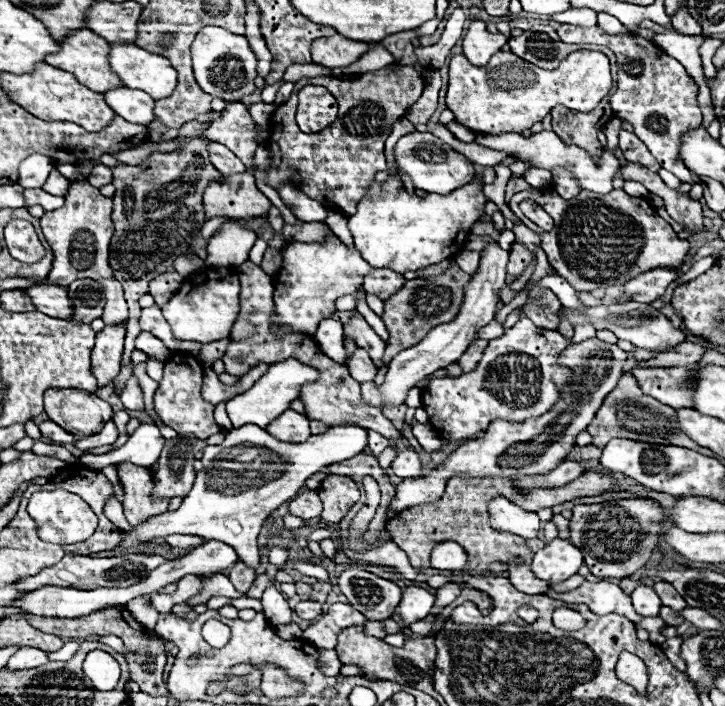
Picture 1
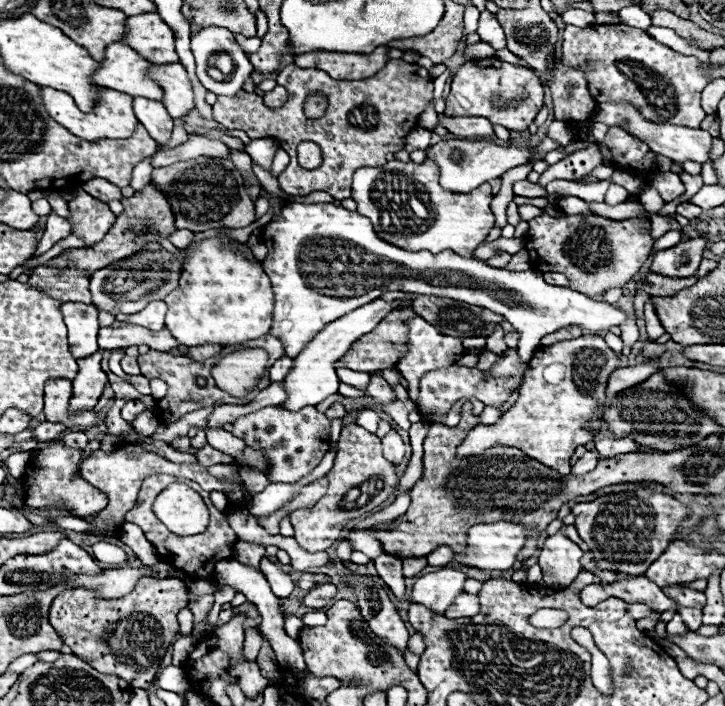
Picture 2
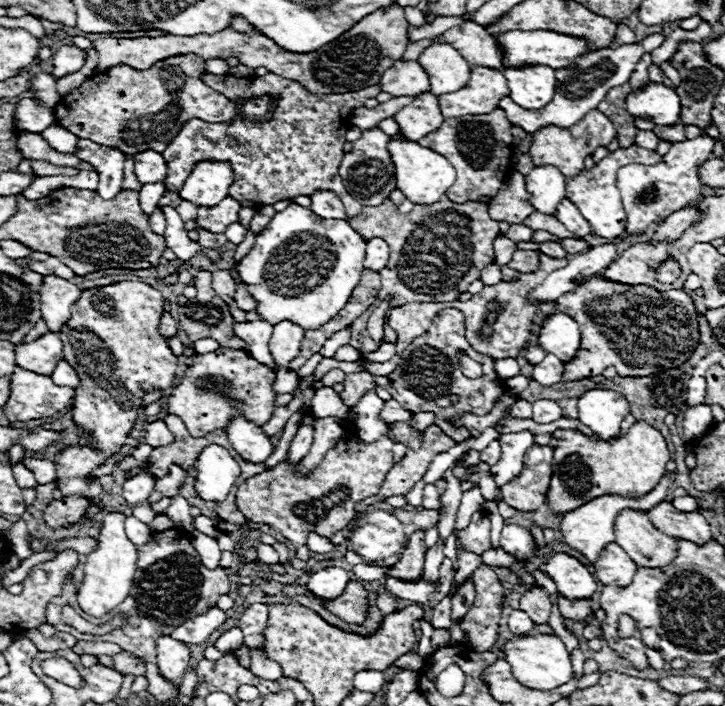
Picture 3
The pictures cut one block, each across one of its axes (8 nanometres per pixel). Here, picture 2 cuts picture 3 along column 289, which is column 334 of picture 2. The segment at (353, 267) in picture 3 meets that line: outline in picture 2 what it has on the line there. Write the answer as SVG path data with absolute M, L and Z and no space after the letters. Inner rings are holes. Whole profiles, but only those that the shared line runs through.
M286 202L282 208L282 214L268 222L262 230L262 242L268 246L268 256L262 262L264 272L272 280L274 290L274 312L272 312L272 328L270 334L276 336L284 344L286 356L296 356L304 344L312 340L316 332L320 332L328 322L338 320L340 316L346 316L354 308L360 308L376 298L380 298L388 290L400 290L400 292L414 292L424 296L448 296L452 300L468 302L472 306L488 308L496 314L502 314L518 332L518 354L520 360L528 362L536 348L540 346L540 340L546 334L552 334L560 328L578 326L578 328L590 328L590 332L609 330L610 326L622 326L626 322L626 314L612 314L612 304L606 302L594 302L586 294L564 288L564 286L550 286L542 280L542 272L536 270L524 270L524 272L510 272L502 268L492 268L482 260L476 258L462 258L454 252L406 252L402 248L396 248L384 240L380 240L370 224L368 218L348 212L342 206L334 204L300 204L300 202Z

